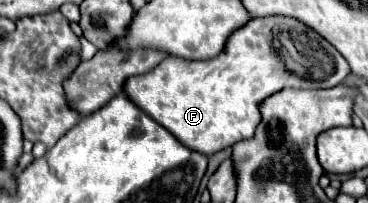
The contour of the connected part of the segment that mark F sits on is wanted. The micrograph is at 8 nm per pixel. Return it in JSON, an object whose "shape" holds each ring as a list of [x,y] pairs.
{"shape":[[[266,16],[266,18],[252,18],[244,26],[240,26],[238,32],[232,32],[224,50],[210,60],[190,62],[180,58],[166,58],[150,72],[130,76],[128,82],[124,84],[124,94],[142,112],[148,112],[152,120],[156,120],[168,132],[172,132],[172,136],[178,138],[178,142],[182,142],[186,148],[210,156],[240,140],[248,140],[254,134],[256,124],[260,122],[258,104],[264,98],[272,96],[274,92],[292,86],[302,90],[332,88],[338,86],[348,74],[350,66],[346,58],[316,30],[308,28],[306,24],[290,16]]]}

